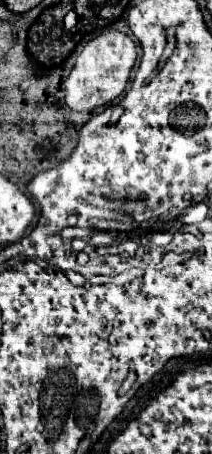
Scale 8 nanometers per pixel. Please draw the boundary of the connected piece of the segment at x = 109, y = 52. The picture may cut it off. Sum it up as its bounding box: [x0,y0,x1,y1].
[64,30,136,112]

